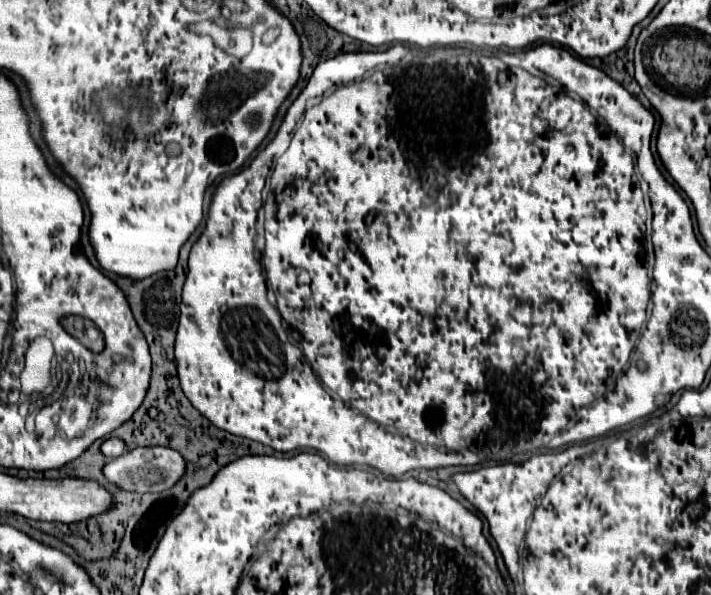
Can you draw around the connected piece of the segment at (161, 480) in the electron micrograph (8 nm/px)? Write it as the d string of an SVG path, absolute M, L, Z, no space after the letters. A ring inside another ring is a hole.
M136 447L128 453L122 453L120 457L108 461L102 467L104 477L114 483L122 491L134 491L134 493L156 493L170 489L184 473L184 459L178 451L170 447Z

